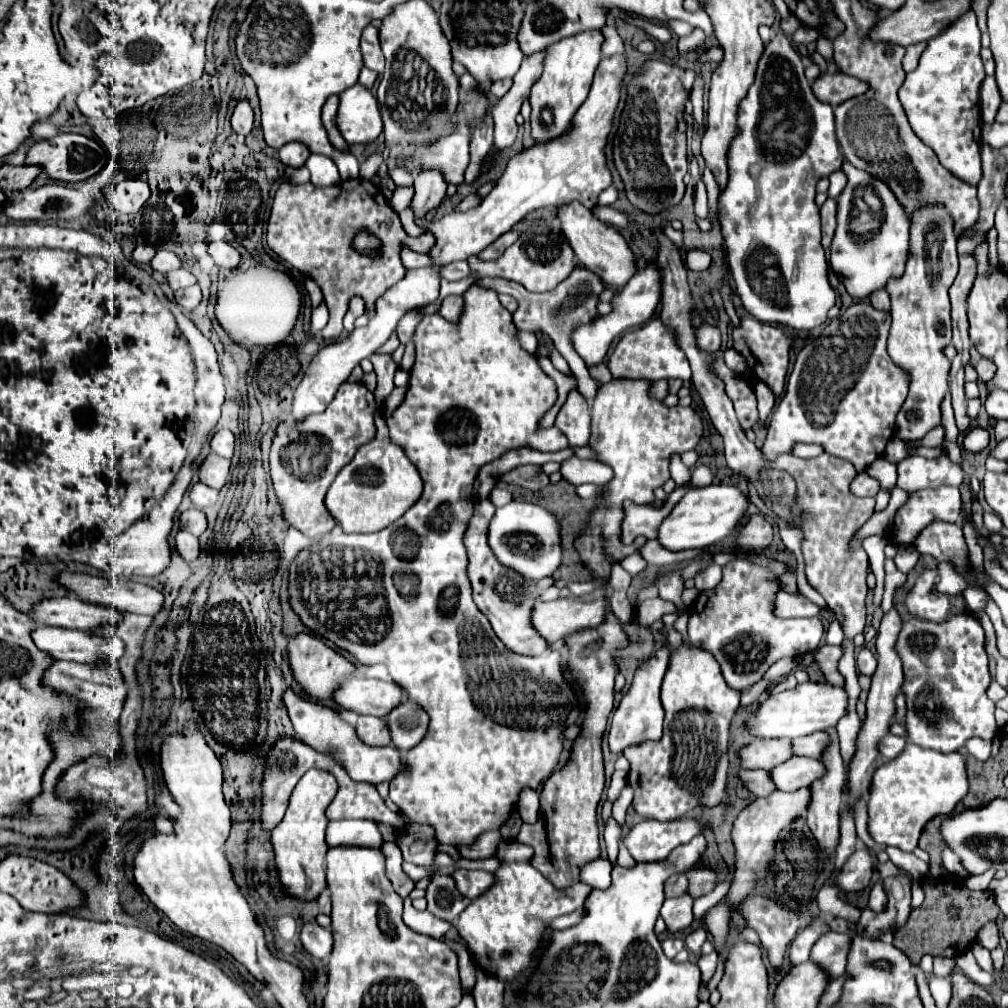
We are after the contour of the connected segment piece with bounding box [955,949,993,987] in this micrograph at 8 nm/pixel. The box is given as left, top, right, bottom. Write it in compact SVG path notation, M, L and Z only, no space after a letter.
M971 949L955 957L957 968L975 983L986 987L993 982L992 974L982 970L977 964Z

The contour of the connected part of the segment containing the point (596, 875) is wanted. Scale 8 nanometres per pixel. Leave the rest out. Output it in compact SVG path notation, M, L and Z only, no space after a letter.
M601 858L585 864L581 868L581 882L589 884L591 888L609 888L611 886L611 862Z

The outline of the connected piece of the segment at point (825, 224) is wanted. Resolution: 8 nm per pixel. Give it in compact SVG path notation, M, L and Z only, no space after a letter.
M827 198L827 202L821 206L821 246L827 250L831 246L831 238L835 232L835 200Z

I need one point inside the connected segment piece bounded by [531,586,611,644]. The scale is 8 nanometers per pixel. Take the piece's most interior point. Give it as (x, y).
(554, 620)

